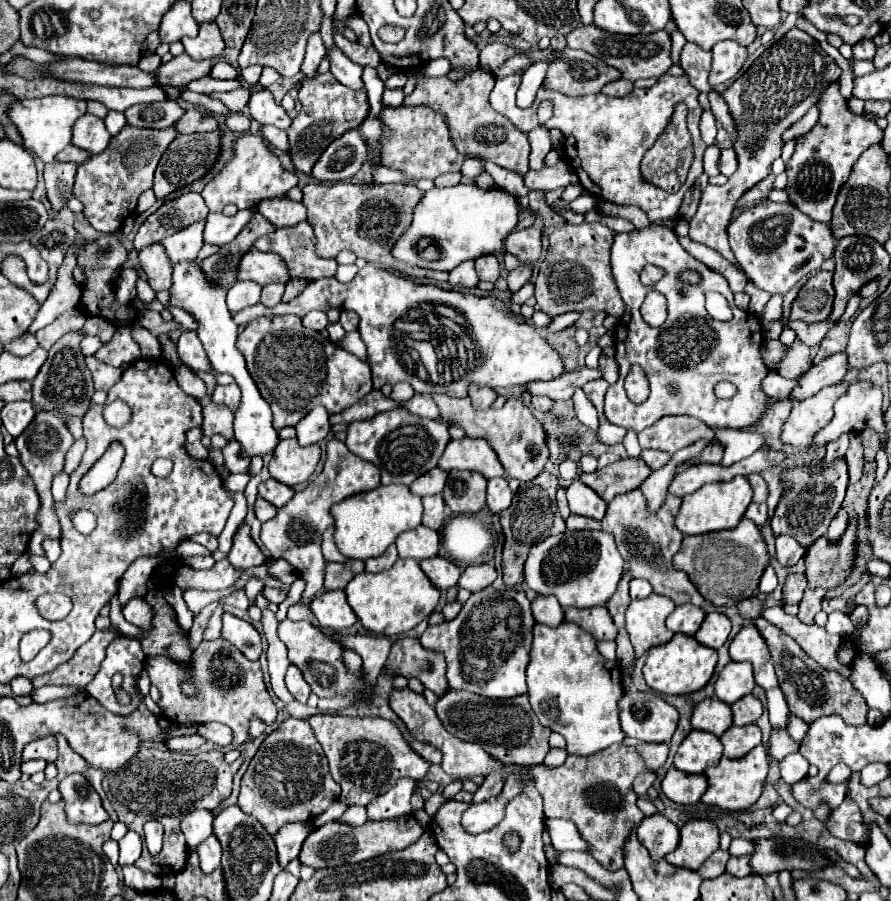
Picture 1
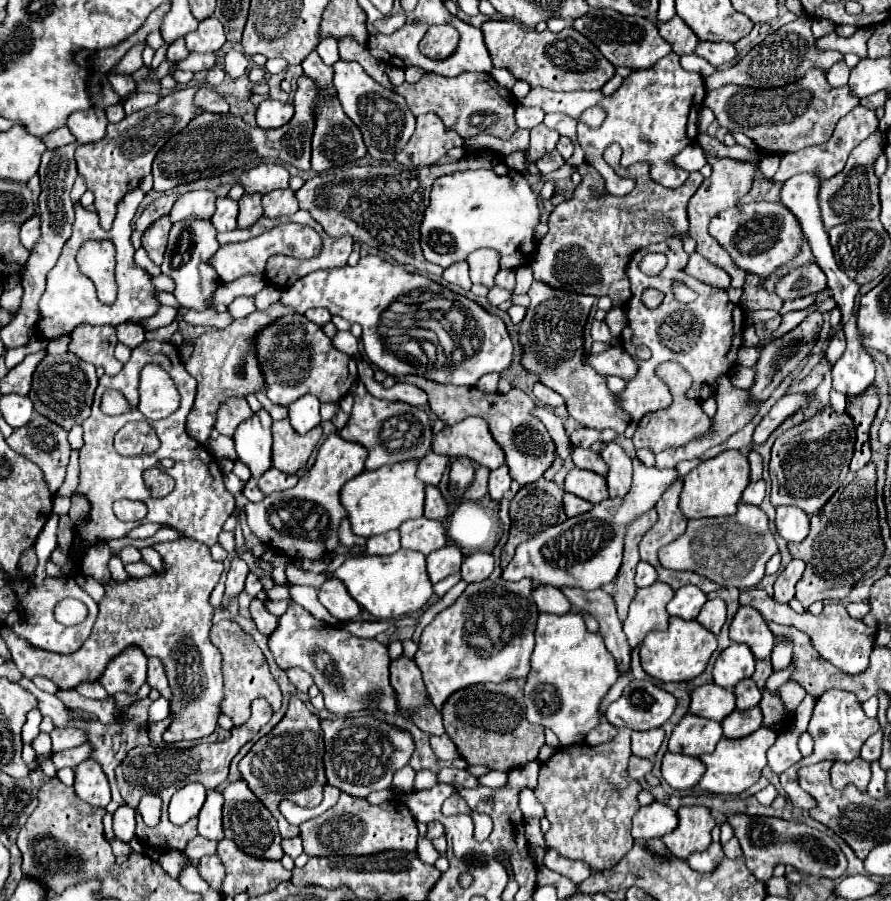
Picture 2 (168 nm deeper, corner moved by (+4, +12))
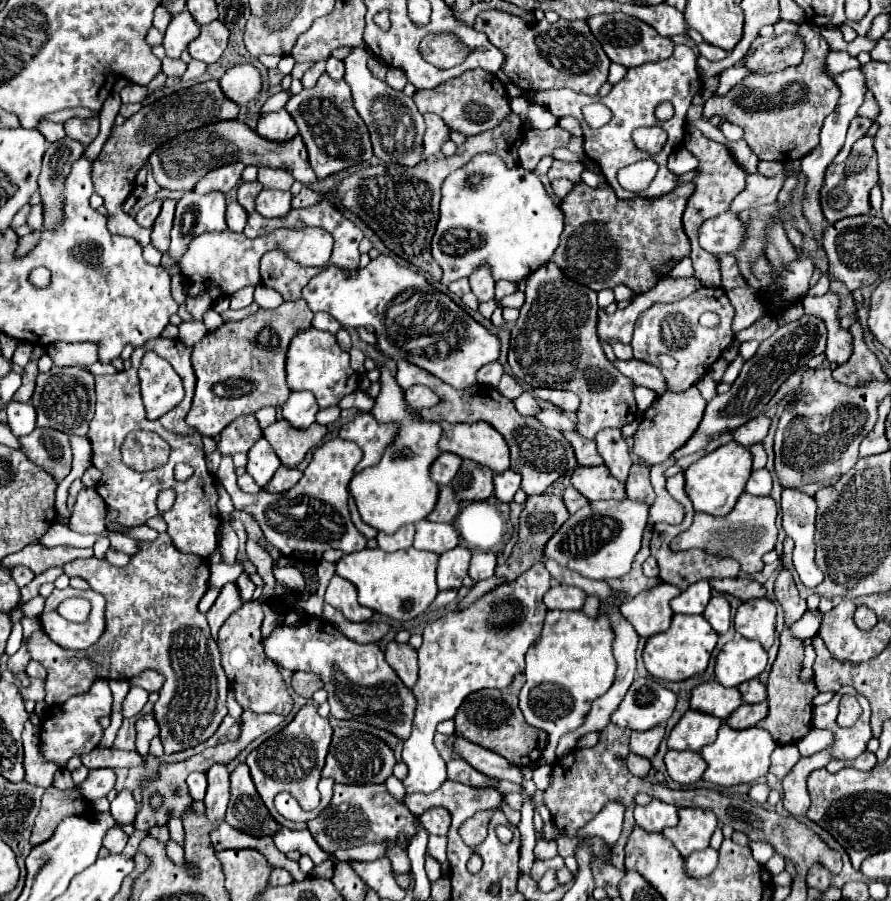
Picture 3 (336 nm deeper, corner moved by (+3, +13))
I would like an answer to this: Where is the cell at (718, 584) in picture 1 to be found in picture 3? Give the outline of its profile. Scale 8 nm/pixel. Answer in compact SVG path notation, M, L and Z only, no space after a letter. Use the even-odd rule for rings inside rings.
M742 494L736 502L736 508L724 518L696 512L692 526L670 542L670 550L684 552L684 550L700 548L708 554L714 552L716 556L722 556L722 558L734 558L736 562L740 562L740 572L746 576L752 576L756 572L762 572L764 568L762 556L774 550L776 534L778 534L776 524L774 524L776 514L778 514L778 508L770 496L756 498L750 494Z

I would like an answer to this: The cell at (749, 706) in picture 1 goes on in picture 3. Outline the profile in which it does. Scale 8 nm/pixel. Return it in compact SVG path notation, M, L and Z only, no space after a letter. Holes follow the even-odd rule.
M758 678L740 684L738 690L742 694L742 702L746 704L760 704L766 700L766 686Z

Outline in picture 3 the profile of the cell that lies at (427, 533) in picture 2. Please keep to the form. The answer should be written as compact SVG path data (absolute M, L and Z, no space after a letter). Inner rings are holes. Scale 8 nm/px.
M420 520L414 524L414 528L416 528L414 548L418 548L418 550L428 550L428 546L442 546L442 548L432 548L434 554L442 554L458 544L458 532L454 530L452 524Z

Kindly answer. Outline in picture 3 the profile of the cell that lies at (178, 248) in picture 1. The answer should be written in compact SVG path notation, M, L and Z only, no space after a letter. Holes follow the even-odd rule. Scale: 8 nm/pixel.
M232 164L232 166L222 166L220 170L212 170L212 174L206 174L194 188L198 194L208 194L208 192L222 192L228 194L240 180L244 166Z

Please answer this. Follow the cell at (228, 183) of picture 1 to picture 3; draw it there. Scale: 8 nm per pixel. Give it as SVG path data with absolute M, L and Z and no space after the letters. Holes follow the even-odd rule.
M260 168L258 170L258 182L264 188L276 188L276 190L290 190L290 186L294 184L292 174L288 174L288 170L282 168Z

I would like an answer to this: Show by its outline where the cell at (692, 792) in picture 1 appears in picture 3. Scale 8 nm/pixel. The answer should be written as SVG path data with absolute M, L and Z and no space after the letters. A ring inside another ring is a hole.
M668 750L664 756L664 764L666 764L670 778L682 786L696 784L706 770L706 762L702 760L698 752Z

